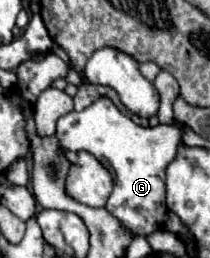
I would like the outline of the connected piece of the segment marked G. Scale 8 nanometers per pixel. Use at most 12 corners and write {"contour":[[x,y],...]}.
{"contour":[[110,98],[58,120],[66,150],[114,170],[106,210],[164,226],[182,124],[138,126]]}

